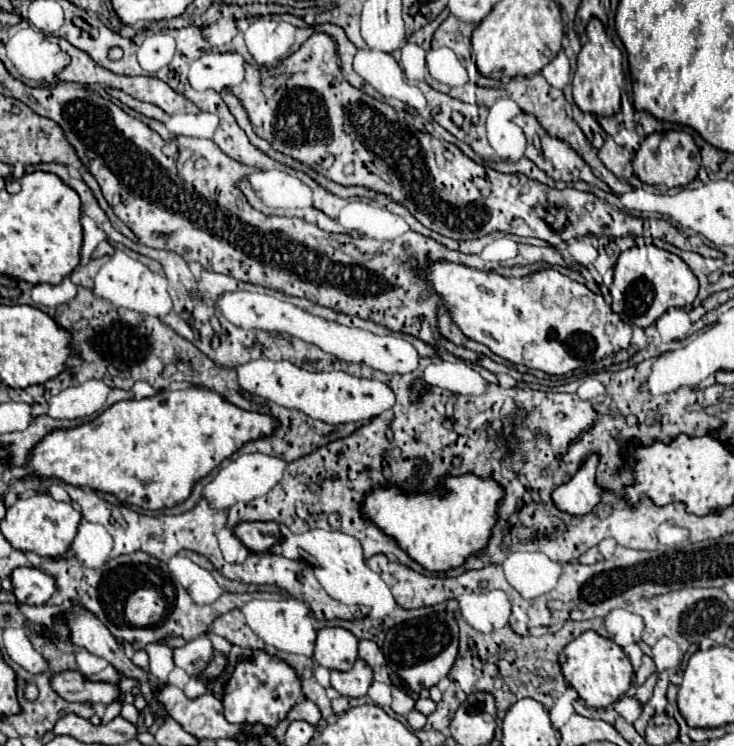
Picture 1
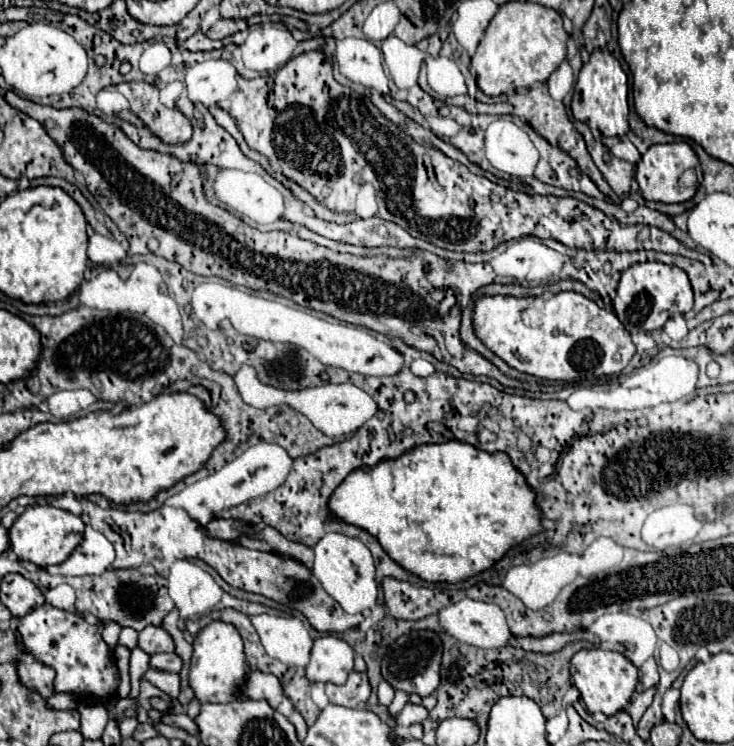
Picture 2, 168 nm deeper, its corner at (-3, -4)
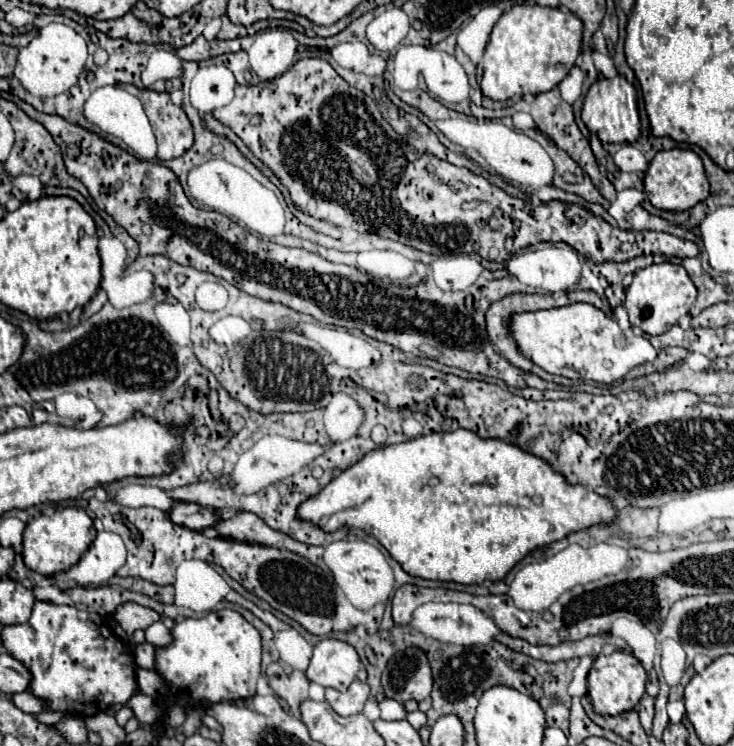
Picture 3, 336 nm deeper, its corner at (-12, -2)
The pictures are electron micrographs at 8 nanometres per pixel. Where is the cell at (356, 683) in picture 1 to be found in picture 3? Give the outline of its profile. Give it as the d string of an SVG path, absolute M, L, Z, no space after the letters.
M352 681L352 685L340 693L336 689L326 689L326 701L338 715L356 715L362 711L366 699L370 695L368 683L362 681Z

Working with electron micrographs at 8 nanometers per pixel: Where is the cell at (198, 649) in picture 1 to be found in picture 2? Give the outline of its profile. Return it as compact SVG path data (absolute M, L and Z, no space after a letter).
M157 653L157 655L151 655L151 667L179 673L183 667L183 659L177 653Z

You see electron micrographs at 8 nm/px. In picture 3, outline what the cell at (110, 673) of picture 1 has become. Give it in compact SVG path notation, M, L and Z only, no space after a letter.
M26 691L12 695L12 703L14 703L18 709L26 711L26 713L32 713L32 711L44 711L46 705L48 705L46 701L36 699L32 693L26 693Z

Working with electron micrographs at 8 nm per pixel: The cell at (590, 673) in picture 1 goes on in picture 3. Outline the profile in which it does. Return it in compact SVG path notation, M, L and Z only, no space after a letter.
M614 651L610 655L602 655L594 661L590 673L588 673L588 695L592 699L592 707L600 715L618 715L624 711L634 709L646 687L646 671L640 665L640 661L624 651Z

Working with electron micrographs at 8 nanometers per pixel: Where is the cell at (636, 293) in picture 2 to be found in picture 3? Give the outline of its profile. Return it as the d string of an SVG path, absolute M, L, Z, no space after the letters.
M660 263L650 265L634 273L632 285L626 289L624 307L628 311L630 323L640 327L648 335L660 335L668 327L676 325L682 315L686 315L696 299L696 287L682 265Z

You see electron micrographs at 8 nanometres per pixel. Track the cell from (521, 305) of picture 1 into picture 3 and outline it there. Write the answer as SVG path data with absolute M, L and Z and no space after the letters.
M588 303L514 315L510 333L522 353L544 371L604 385L624 379L624 375L634 367L650 363L658 357L658 351L648 343L646 337L634 335L632 329L620 329L614 319L606 317L600 309Z

